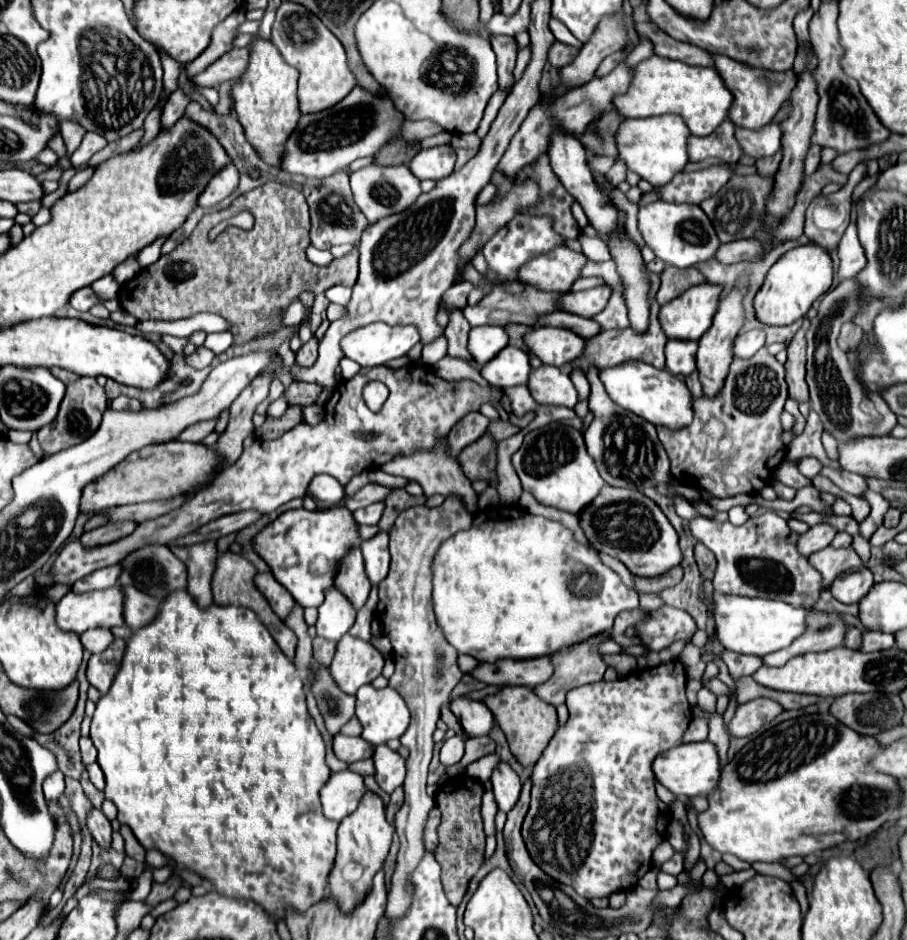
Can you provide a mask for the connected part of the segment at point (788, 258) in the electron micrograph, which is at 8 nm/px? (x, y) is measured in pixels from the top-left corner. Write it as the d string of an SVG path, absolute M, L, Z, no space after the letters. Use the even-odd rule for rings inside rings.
M808 243L808 245L798 245L790 249L770 267L762 287L754 295L756 319L764 325L780 327L780 325L790 325L796 319L806 317L812 303L830 289L832 275L834 275L832 259L822 247Z

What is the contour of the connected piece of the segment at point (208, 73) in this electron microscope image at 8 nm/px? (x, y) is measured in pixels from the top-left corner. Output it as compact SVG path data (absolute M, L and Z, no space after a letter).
M248 47L232 49L230 53L222 55L216 63L212 63L206 71L198 73L192 81L200 87L218 87L228 79L240 77L248 67Z

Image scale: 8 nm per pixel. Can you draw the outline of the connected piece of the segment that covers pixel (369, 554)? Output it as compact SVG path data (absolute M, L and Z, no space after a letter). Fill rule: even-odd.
M378 531L376 537L362 541L362 553L364 553L364 563L366 563L366 573L374 585L378 585L390 565L390 553L388 553L388 533Z

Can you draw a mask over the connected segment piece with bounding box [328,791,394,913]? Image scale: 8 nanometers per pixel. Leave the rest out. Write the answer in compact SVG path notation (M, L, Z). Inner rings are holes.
M366 791L358 809L352 815L344 817L338 829L338 855L330 873L328 895L336 901L342 913L352 913L356 909L354 905L360 905L360 901L364 901L364 897L370 893L372 879L382 869L384 859L388 855L392 835L394 835L394 825L386 821L382 799Z

